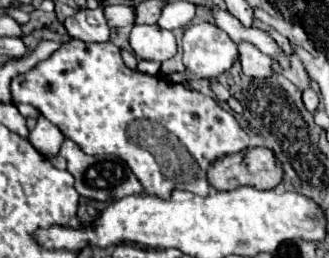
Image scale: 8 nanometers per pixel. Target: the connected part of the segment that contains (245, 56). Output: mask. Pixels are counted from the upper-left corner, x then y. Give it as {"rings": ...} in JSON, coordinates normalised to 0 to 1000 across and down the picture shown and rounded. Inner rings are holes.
{"rings":[[[729,159],[723,167],[723,213],[729,213],[729,252],[742,291],[754,298],[821,298],[827,291],[827,229],[815,213],[802,213],[796,198],[784,198],[784,182],[772,182],[766,167]]]}

